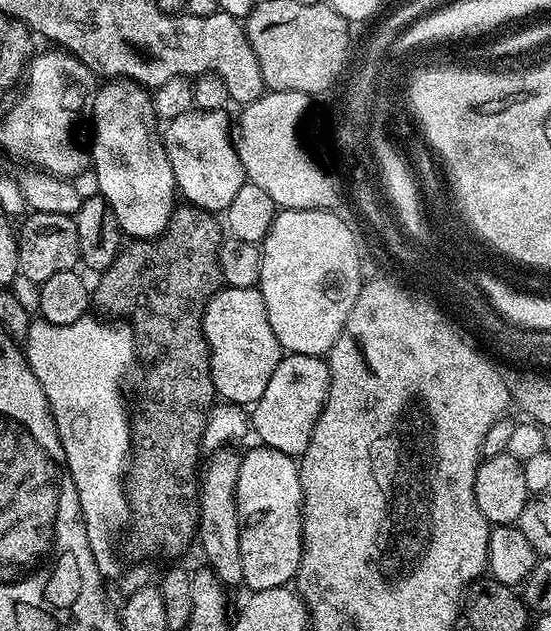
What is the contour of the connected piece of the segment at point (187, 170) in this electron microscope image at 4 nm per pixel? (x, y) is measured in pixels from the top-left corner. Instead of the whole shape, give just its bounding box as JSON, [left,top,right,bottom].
[161,109,245,213]

